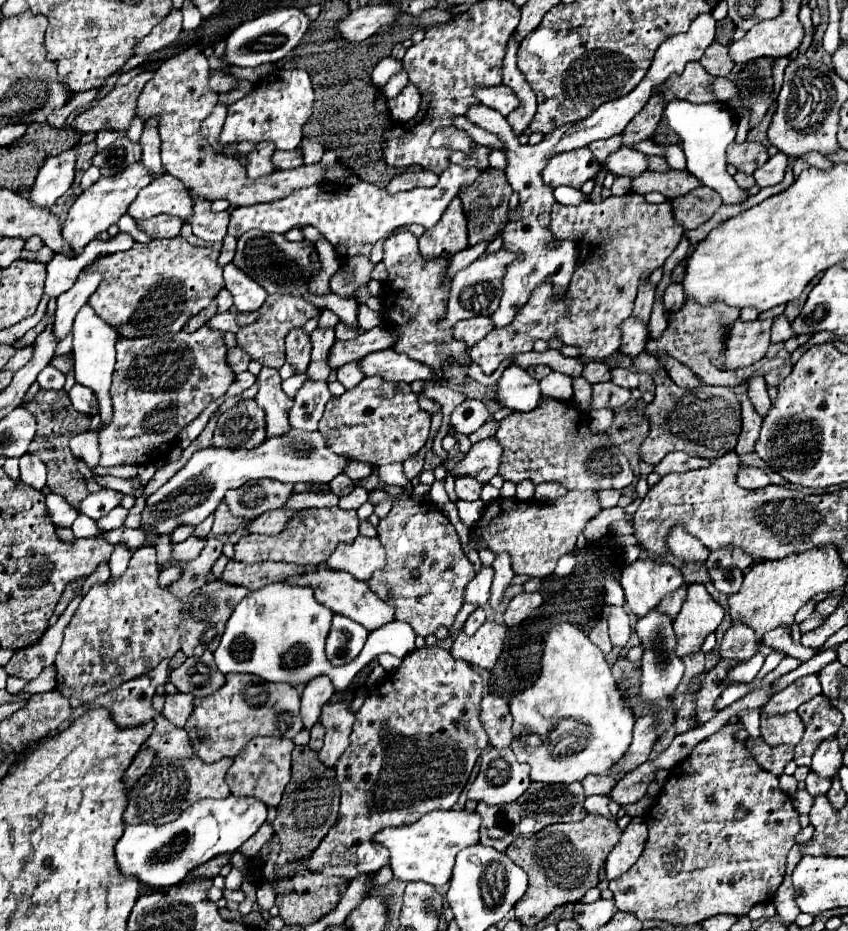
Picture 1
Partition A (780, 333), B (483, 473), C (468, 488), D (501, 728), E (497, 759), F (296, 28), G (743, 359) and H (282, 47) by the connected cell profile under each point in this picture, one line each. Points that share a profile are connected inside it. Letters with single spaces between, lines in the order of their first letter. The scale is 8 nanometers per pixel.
A
B
C
D
E
F H
G

